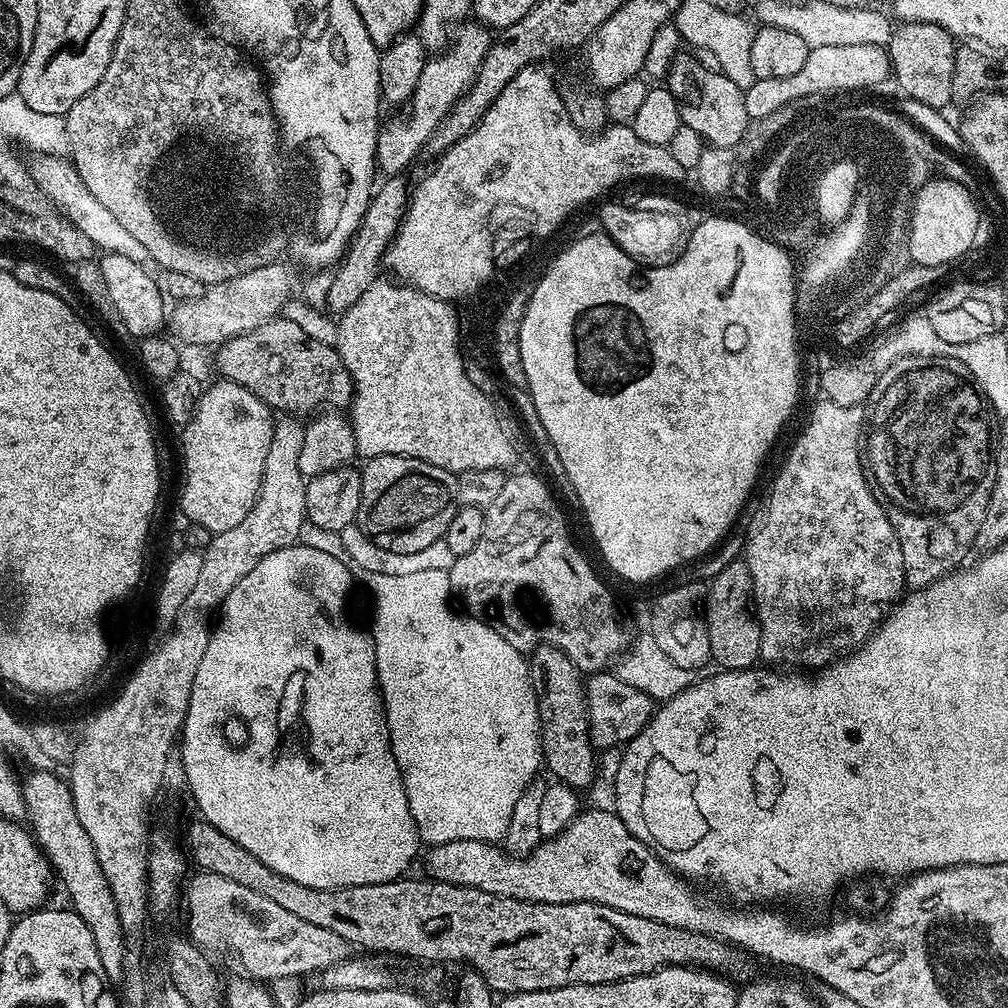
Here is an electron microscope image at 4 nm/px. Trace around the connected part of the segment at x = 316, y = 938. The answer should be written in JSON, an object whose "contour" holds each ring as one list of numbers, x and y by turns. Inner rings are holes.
{"contour":[[197,871,195,875,189,875,188,885,186,880,182,888,182,908,184,904,184,912,188,915,186,936,213,957,232,955,246,971,253,972,253,977,264,982,284,980,287,976,304,976,307,972,319,974,324,969,349,959,350,945,338,934,334,934,334,930,322,930,322,926,302,922,302,918,278,906,278,902,270,902,270,898,254,894,254,890,249,890,238,882,230,882,230,878,222,878,222,874]]}

